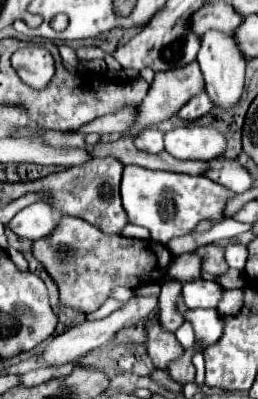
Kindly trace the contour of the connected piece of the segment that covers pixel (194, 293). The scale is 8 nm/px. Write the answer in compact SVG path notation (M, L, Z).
M213 280L185 282L181 296L189 308L215 308L223 298L219 284Z

